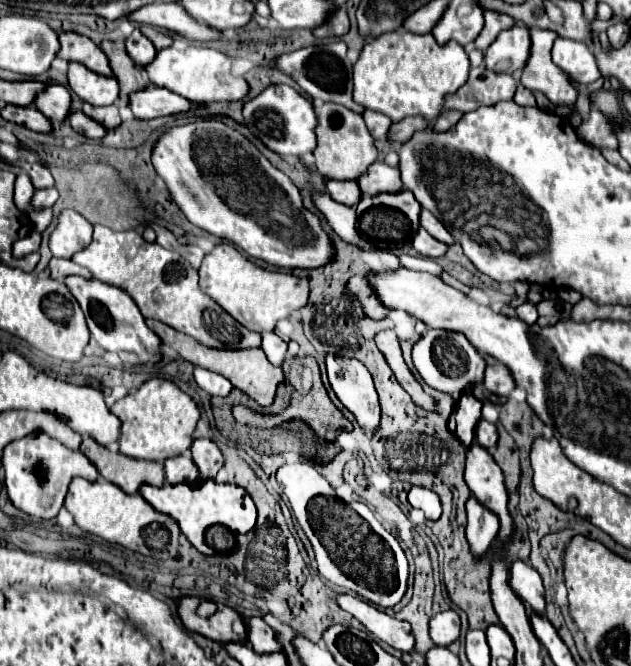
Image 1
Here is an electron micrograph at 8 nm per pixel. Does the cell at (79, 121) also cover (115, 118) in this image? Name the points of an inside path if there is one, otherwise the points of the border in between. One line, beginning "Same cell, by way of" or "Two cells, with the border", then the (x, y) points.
Two cells, with the border (80, 108), (87, 117), (104, 125), (107, 131)

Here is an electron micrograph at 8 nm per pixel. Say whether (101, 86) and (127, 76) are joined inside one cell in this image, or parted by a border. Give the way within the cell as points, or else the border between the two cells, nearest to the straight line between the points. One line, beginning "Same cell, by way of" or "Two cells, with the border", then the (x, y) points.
Two cells, with the border (114, 76), (120, 83), (120, 95), (114, 105)

